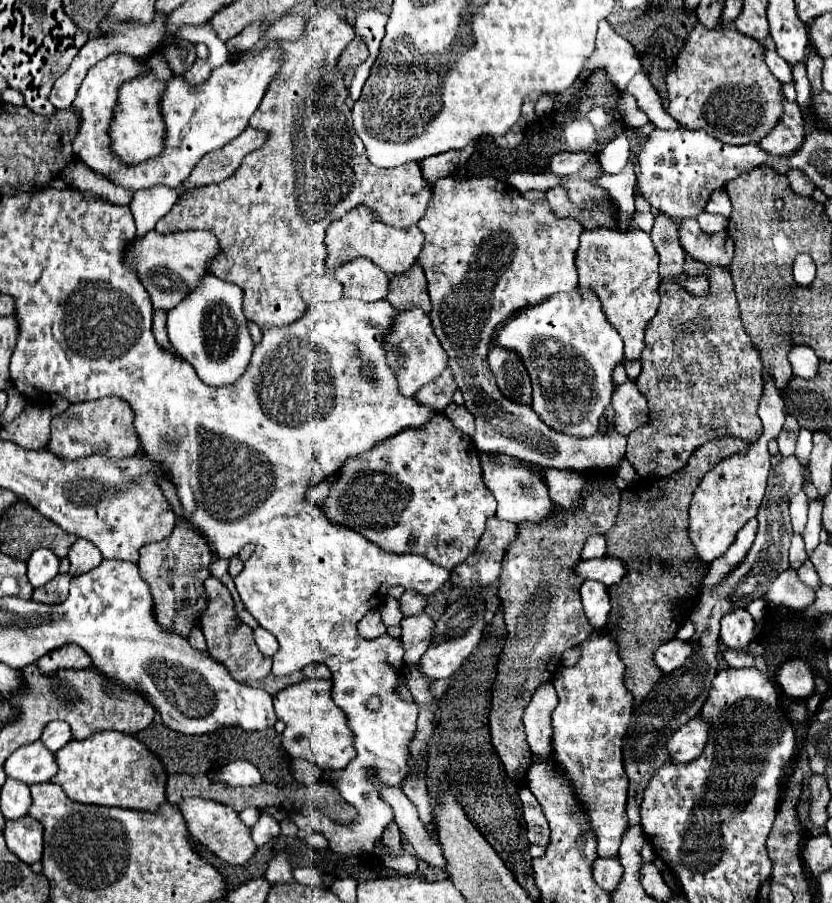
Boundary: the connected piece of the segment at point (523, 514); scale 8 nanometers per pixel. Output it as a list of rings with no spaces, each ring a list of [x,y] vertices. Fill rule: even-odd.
[[[484,452],[480,454],[480,462],[482,462],[482,472],[484,472],[484,482],[492,490],[492,494],[498,502],[498,512],[496,512],[498,518],[518,524],[522,520],[538,522],[552,514],[556,502],[550,500],[540,474],[534,474],[532,470],[522,468],[522,466],[500,466],[494,462],[492,454],[484,454]]]

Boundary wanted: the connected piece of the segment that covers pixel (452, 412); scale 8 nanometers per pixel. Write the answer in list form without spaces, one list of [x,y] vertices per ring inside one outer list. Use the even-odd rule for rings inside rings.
[[[450,402],[450,406],[444,410],[444,414],[452,420],[452,424],[456,428],[466,432],[468,436],[474,434],[474,416],[464,406],[456,406],[454,402]]]

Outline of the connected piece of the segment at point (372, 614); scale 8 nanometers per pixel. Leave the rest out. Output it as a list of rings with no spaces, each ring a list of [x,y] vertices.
[[[378,610],[366,612],[366,616],[358,622],[358,632],[366,640],[374,640],[374,638],[386,634],[386,626],[380,620],[380,612]]]

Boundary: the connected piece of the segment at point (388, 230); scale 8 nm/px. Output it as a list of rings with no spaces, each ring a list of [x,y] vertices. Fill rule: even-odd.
[[[360,206],[360,208],[352,210],[350,214],[346,214],[342,220],[336,220],[328,226],[328,230],[326,230],[326,248],[328,248],[326,266],[336,268],[354,258],[364,256],[364,258],[370,258],[386,274],[404,274],[416,262],[422,246],[424,246],[424,236],[418,226],[412,226],[406,230],[386,226],[374,214],[370,214],[370,210]]]

